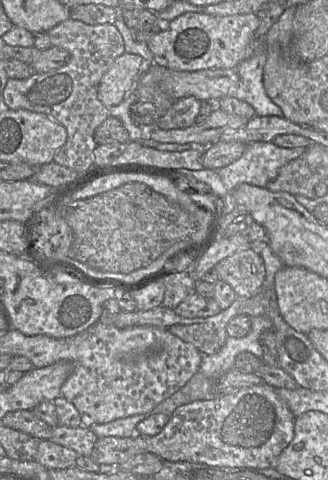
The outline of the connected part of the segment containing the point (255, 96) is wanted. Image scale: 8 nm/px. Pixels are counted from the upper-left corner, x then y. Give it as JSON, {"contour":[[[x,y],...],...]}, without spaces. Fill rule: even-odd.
{"contour":[[[266,36],[260,44],[253,56],[237,65],[239,84],[232,96],[250,104],[258,116],[283,117],[281,108],[270,99],[263,84],[263,70],[267,60]]]}

